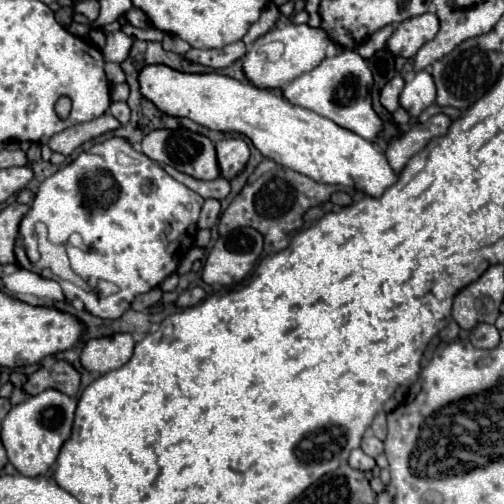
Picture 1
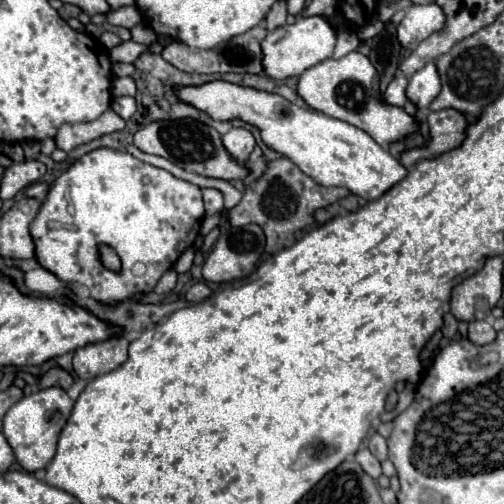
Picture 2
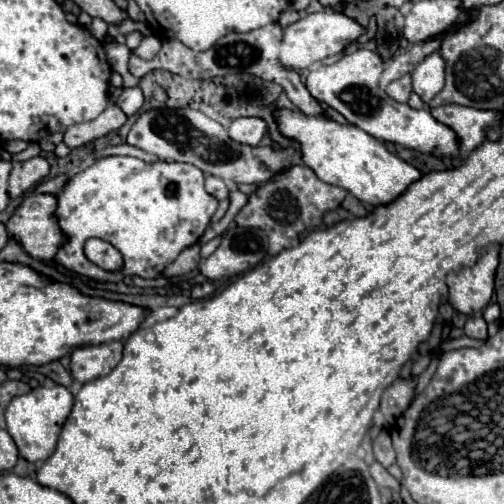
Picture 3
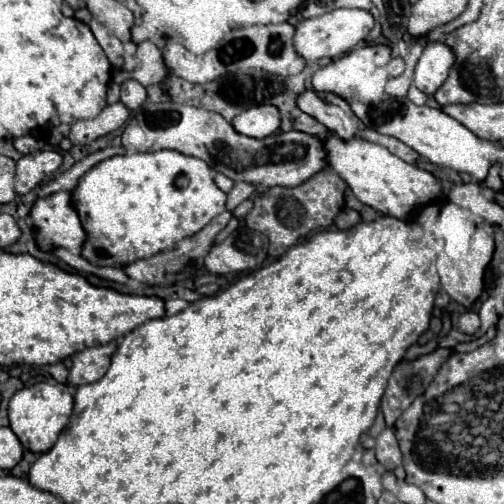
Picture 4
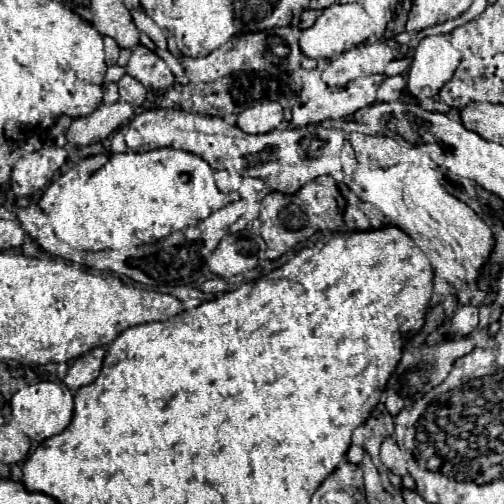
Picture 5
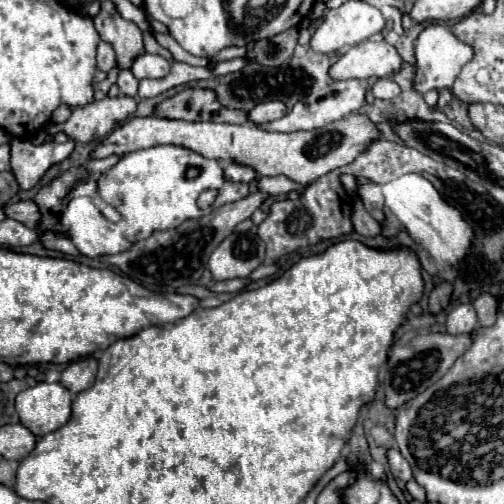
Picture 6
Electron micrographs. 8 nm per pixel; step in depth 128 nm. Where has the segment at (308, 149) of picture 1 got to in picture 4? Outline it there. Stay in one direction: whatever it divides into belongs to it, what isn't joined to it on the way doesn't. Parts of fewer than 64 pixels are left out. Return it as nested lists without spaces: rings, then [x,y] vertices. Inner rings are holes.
[[[330,134],[324,138],[322,148],[326,166],[330,166],[346,182],[346,186],[362,204],[374,208],[378,214],[406,218],[414,212],[416,206],[426,204],[442,194],[442,188],[436,184],[436,178],[430,172],[404,162],[402,158],[388,152],[384,146],[362,136],[342,140],[336,134]]]

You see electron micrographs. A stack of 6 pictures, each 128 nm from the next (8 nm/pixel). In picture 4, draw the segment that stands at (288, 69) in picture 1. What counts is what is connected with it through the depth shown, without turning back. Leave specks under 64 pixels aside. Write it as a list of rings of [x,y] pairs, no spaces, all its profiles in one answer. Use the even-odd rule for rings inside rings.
[[[346,8],[332,10],[332,12],[326,12],[326,14],[320,14],[316,18],[308,18],[308,22],[302,20],[296,26],[296,30],[294,30],[294,50],[306,62],[320,60],[324,56],[336,58],[336,56],[352,50],[360,40],[364,40],[366,34],[372,30],[372,26],[374,26],[374,18],[364,10],[346,10]]]

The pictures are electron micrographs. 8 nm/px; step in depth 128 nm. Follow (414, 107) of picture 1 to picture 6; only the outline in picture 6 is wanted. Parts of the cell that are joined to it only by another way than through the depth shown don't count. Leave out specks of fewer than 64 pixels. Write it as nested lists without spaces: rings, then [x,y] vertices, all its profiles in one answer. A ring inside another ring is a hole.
[[[430,24],[422,30],[414,44],[416,52],[416,74],[414,74],[414,90],[420,94],[426,94],[430,90],[442,92],[444,88],[450,88],[456,76],[460,74],[462,66],[472,60],[472,48],[464,42],[460,42],[452,30],[444,24]]]

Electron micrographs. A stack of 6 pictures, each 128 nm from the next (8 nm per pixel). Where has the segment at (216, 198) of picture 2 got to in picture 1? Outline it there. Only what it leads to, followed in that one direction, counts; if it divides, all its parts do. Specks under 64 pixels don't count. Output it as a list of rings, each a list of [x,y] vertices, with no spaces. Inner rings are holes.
[[[206,200],[204,206],[202,206],[202,214],[200,214],[200,220],[198,220],[198,230],[204,230],[204,228],[212,228],[218,220],[218,214],[220,214],[220,202],[218,200]]]

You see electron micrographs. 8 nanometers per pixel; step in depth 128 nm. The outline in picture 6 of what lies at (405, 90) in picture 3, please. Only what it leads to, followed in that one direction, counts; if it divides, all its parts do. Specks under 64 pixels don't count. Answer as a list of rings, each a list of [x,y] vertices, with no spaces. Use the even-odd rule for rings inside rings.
[[[380,78],[372,84],[372,94],[374,94],[374,98],[390,100],[390,98],[396,98],[400,94],[400,86],[390,78]]]

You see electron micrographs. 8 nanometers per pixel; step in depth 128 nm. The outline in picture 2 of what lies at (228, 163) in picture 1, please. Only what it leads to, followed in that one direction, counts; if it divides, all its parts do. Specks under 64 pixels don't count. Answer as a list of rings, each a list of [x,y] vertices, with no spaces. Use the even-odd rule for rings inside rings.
[[[232,128],[222,136],[222,144],[236,162],[244,162],[254,150],[254,136],[246,128]]]

